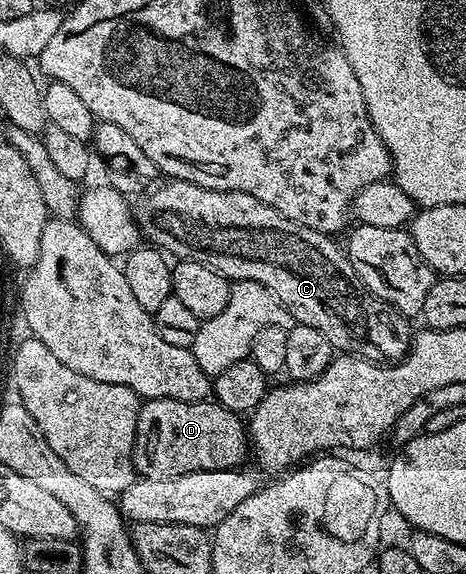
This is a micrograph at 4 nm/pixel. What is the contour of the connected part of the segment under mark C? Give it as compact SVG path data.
M169 179L164 183L168 184L157 183L134 204L136 224L149 245L176 260L202 262L229 282L258 282L276 297L295 323L322 330L337 353L363 356L373 362L399 362L408 355L414 339L414 328L408 325L411 324L409 317L403 316L387 300L366 294L364 283L358 278L347 251L341 245L339 248L331 235L310 230L245 192L216 192L213 188L203 188L185 180Z

